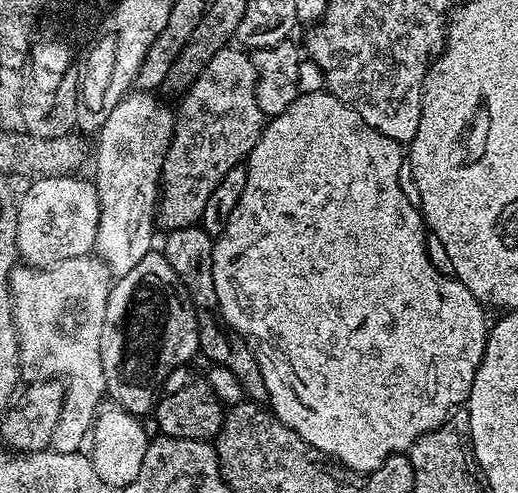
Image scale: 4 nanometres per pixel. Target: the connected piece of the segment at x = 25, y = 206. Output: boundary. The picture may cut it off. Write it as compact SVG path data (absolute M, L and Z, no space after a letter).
M77 174L44 175L33 180L26 192L18 199L18 224L16 245L18 254L29 266L37 269L51 267L56 261L89 255L94 248L98 222L100 221L100 197L96 185L89 178L77 179Z

